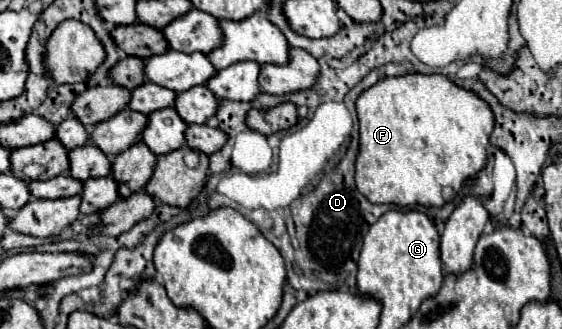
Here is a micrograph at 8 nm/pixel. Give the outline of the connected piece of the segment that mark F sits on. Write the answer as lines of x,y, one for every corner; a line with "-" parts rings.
404,75
384,77
366,89
358,101
360,119
360,153
356,159
356,187
370,203
386,203
398,207
424,205
442,207
462,189
472,175
480,173
488,163
488,139
494,125
494,113
472,91
466,91
442,75

